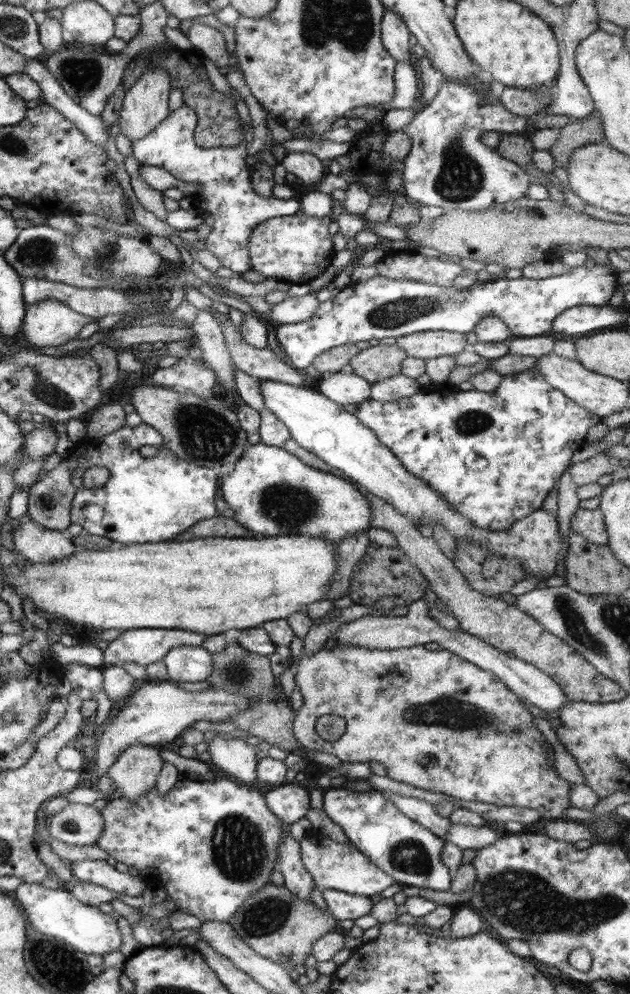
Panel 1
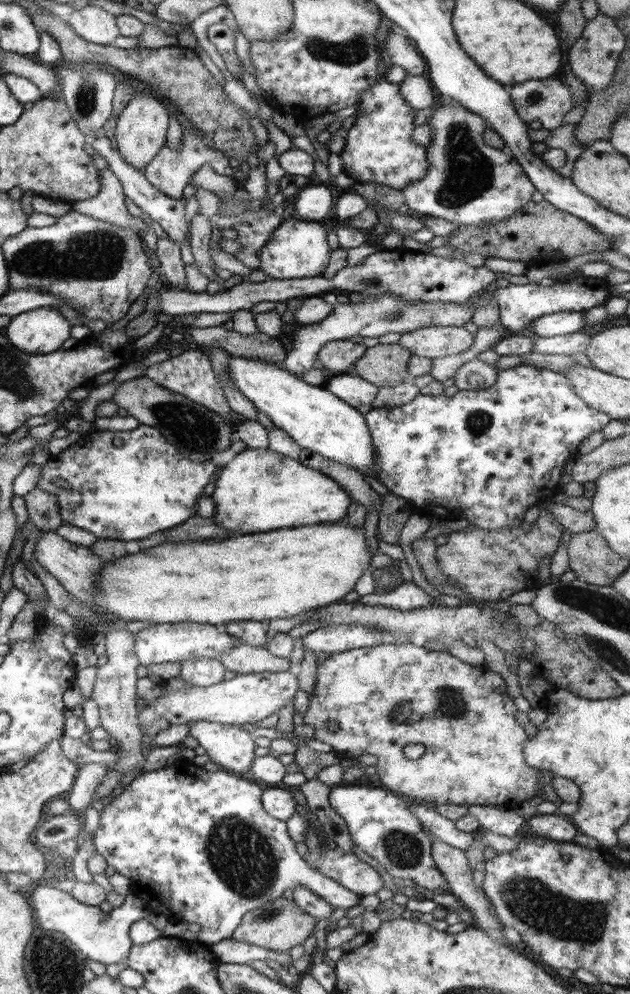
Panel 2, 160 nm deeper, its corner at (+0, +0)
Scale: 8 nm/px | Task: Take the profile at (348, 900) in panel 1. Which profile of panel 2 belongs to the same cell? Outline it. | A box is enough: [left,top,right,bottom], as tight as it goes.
[93,761,361,946]

